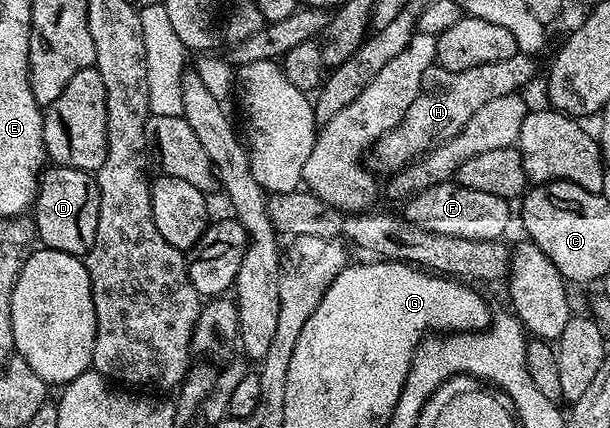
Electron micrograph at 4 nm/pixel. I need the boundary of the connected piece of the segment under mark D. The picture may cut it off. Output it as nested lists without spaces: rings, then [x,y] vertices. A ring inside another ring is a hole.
[[[50,166],[39,175],[32,219],[37,239],[45,247],[69,256],[85,257],[96,238],[96,222],[99,218],[100,190],[97,179],[91,173],[79,168]]]

